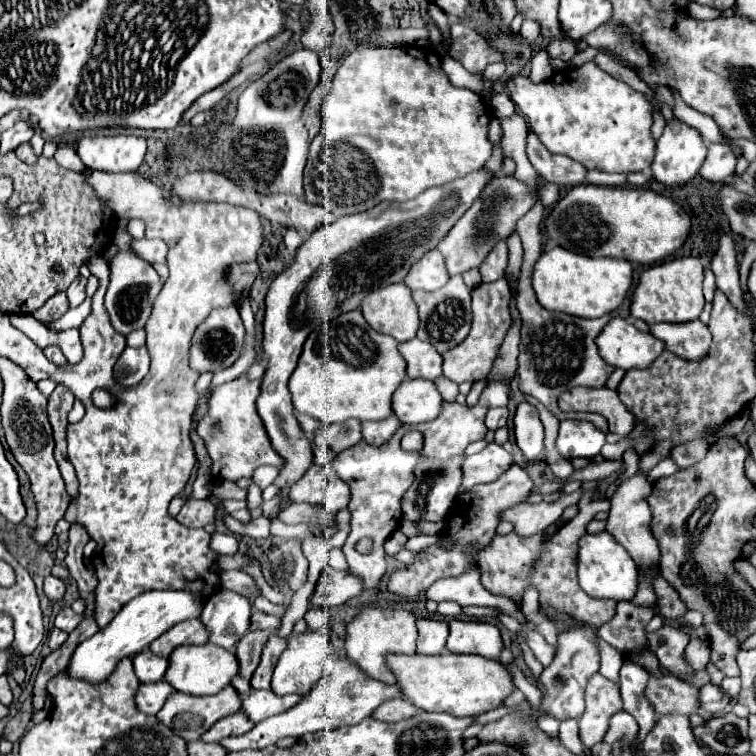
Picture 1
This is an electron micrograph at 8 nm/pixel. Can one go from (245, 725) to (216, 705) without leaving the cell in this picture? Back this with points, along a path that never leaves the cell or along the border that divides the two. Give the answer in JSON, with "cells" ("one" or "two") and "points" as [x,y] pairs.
{"cells":"two","points":[[201,739],[201,736],[204,736],[205,732],[208,732],[215,722],[242,709]]}

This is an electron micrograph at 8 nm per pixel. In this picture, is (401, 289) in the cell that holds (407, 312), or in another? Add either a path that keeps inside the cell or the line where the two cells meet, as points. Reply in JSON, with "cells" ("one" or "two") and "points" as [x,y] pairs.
{"cells":"one","points":[[403,301]]}

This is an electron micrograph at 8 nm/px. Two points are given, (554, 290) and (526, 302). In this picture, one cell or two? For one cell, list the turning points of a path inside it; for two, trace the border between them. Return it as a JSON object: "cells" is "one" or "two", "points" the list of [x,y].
{"cells":"two","points":[[544,248],[537,263],[534,265],[531,280],[537,300],[545,310],[564,312],[569,316],[586,319],[597,319],[611,314]]}

